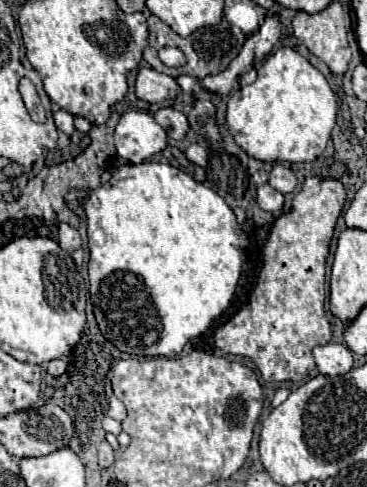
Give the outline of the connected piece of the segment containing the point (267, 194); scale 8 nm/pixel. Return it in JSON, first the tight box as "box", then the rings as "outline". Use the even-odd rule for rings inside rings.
{"box":[256,183,284,213],"outline":[[[268,183],[258,187],[256,191],[256,203],[262,211],[268,211],[268,213],[276,213],[282,209],[282,203],[284,203],[284,195],[278,193],[276,189],[272,189]]]}

